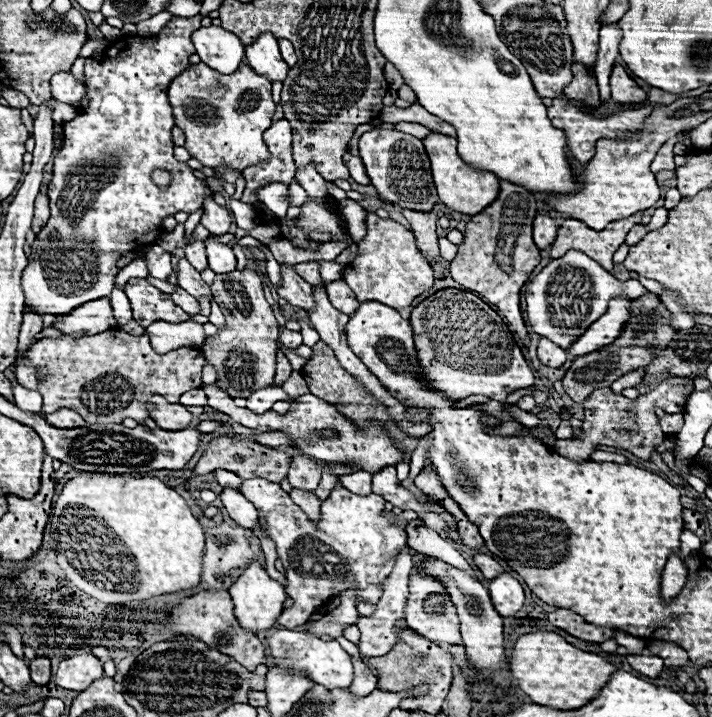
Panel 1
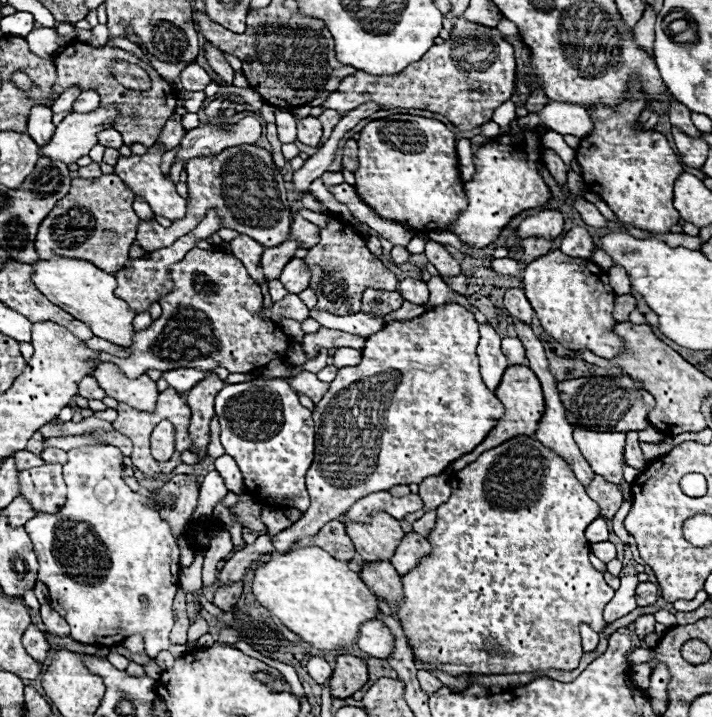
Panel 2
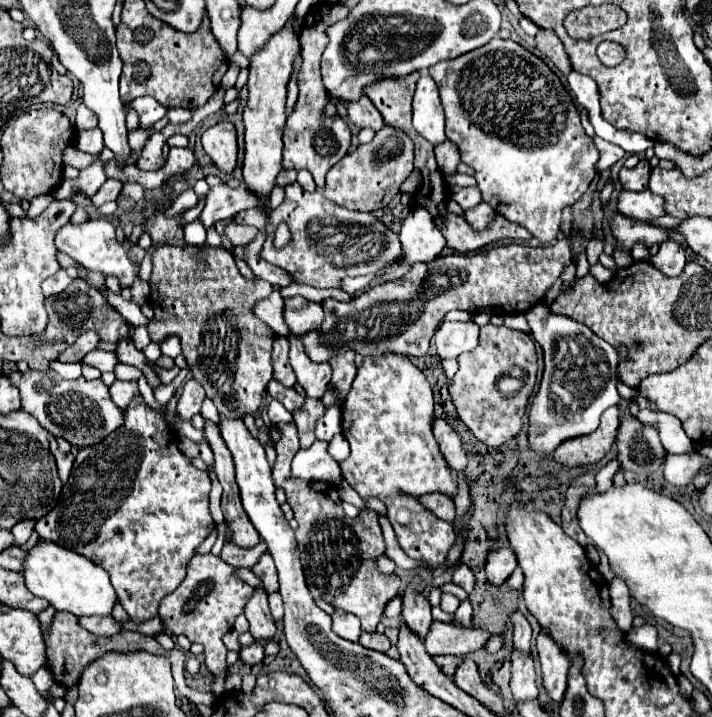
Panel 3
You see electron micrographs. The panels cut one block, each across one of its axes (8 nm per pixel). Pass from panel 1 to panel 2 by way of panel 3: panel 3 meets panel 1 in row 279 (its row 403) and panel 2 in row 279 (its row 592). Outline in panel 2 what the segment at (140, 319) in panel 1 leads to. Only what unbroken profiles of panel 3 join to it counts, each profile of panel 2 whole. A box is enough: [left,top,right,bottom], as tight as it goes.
[116,210,222,312]

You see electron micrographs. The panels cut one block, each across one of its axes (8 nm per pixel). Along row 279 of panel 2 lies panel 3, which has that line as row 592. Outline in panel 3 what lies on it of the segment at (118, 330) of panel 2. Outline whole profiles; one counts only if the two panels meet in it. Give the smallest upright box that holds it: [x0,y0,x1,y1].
[24,540,116,616]

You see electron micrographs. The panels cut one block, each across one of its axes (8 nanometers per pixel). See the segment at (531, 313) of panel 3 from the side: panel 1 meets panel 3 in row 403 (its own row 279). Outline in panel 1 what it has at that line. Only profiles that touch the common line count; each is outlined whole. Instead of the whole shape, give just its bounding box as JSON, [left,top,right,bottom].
[526,250,646,348]

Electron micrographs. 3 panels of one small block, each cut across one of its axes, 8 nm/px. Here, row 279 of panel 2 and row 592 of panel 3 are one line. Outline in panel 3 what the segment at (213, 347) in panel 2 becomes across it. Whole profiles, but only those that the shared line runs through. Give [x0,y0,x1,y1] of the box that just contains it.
[160,554,252,696]

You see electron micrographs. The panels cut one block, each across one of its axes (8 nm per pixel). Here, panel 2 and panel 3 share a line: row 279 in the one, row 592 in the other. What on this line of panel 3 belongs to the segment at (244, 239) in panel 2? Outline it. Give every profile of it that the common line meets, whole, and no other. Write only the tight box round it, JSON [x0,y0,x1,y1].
[244,588,276,640]

